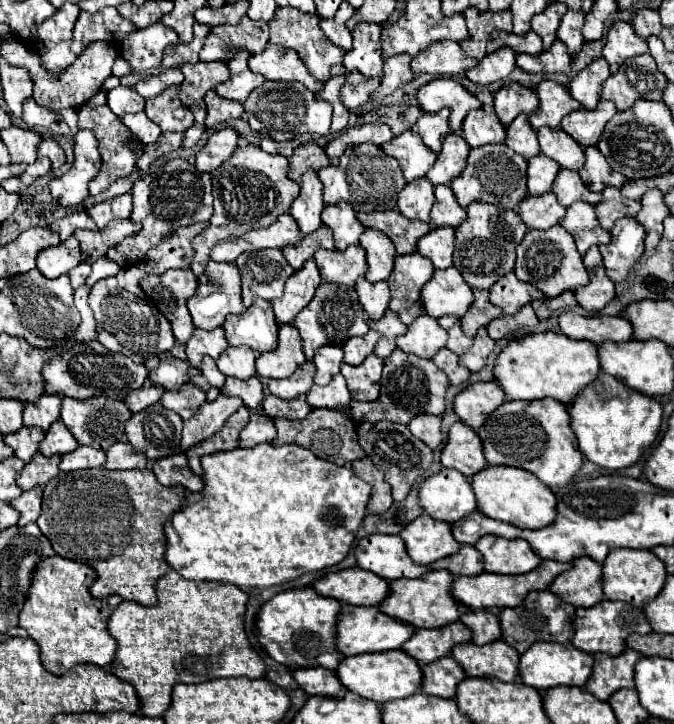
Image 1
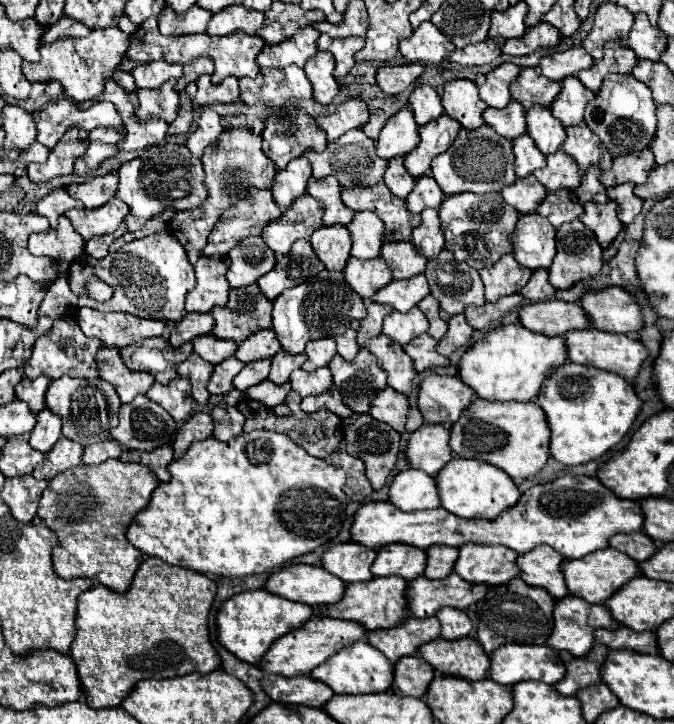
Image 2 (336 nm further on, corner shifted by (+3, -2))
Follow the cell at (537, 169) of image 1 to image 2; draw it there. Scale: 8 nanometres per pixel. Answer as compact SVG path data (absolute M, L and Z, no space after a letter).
M528 135L516 137L512 143L514 143L514 157L516 157L516 177L528 177L536 169L544 169L546 157L536 149L534 141Z

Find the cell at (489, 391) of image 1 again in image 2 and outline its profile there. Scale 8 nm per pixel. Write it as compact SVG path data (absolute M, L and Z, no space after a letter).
M430 375L422 381L418 391L418 407L426 423L454 425L472 399L474 391L458 377Z

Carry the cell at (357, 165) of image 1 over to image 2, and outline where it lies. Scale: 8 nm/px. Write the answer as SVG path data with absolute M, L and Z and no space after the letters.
M352 129L338 137L334 143L328 143L326 151L306 151L304 157L312 165L314 179L324 179L328 175L334 175L342 187L374 187L382 181L384 169L388 167L388 161L376 155L376 145L370 137L364 135L362 129Z

